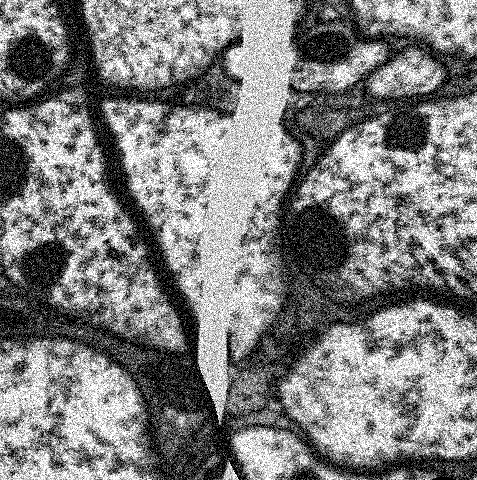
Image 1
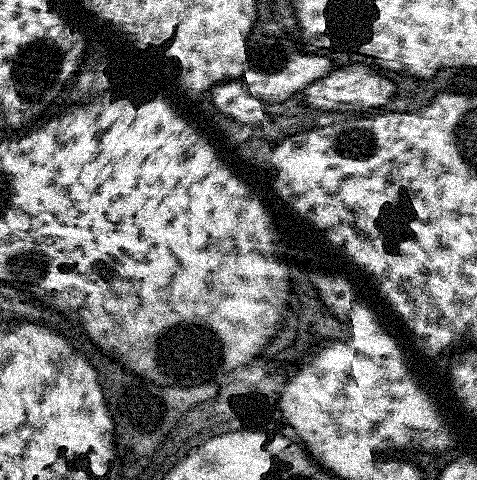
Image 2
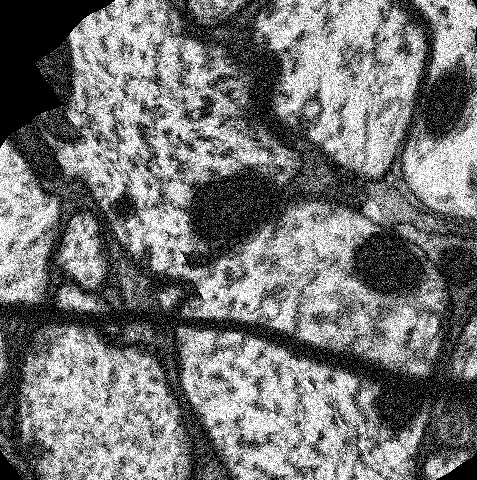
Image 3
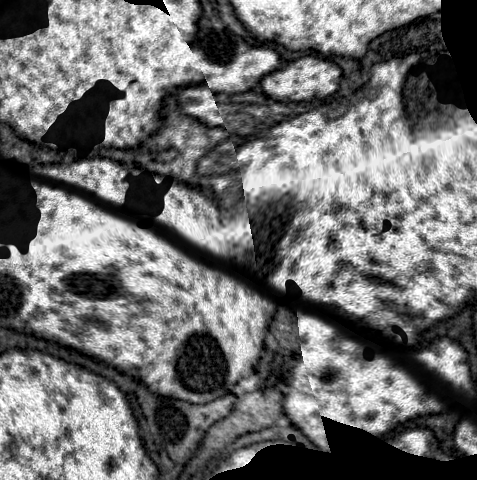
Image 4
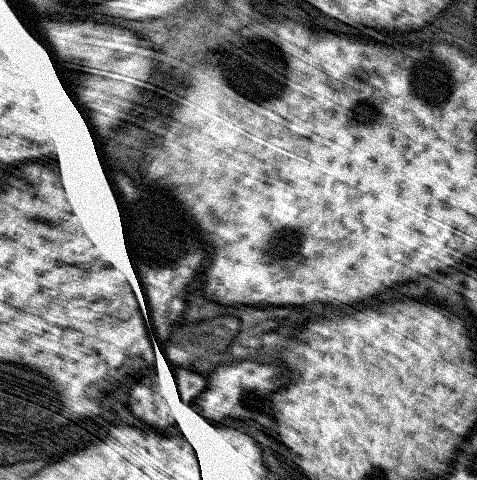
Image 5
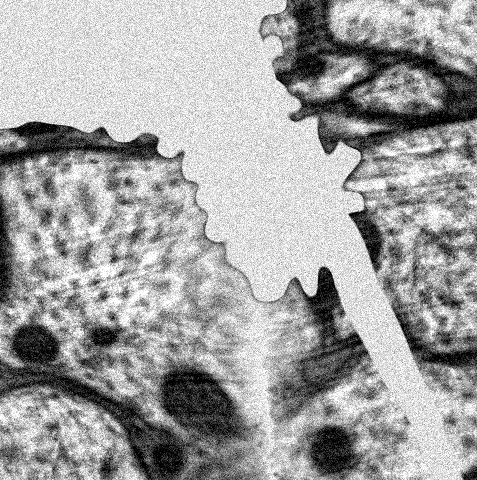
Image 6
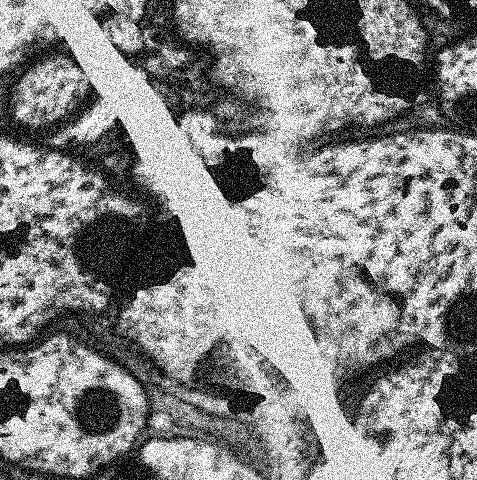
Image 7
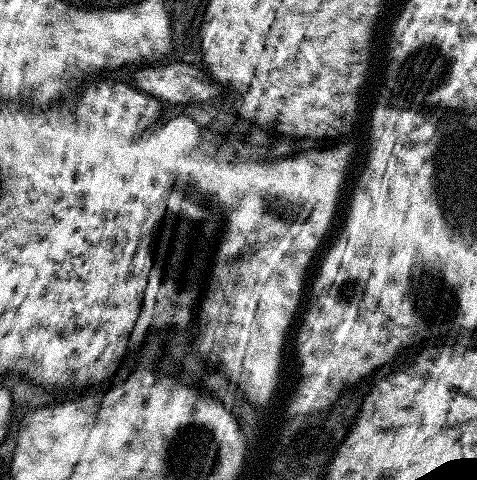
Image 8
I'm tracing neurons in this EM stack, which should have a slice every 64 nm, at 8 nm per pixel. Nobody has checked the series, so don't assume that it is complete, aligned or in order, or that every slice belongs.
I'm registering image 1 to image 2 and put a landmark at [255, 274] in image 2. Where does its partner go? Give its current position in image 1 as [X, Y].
[261, 273]

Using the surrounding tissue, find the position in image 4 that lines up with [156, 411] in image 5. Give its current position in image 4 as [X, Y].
[315, 71]

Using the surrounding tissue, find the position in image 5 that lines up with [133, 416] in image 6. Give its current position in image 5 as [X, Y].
[308, 20]

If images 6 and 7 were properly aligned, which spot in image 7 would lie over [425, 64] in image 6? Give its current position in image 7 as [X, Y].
[36, 61]

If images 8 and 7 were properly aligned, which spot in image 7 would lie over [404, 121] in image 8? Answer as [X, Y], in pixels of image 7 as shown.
[470, 145]

